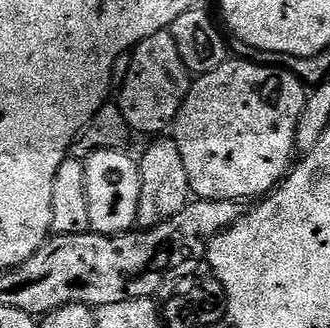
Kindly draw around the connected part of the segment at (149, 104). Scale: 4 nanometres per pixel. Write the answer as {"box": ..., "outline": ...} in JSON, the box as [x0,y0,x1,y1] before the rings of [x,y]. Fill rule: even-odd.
{"box":[119,30,189,134],"outline":[[[166,30],[151,34],[151,38],[147,38],[133,49],[129,69],[127,70],[127,78],[119,85],[119,92],[121,92],[121,100],[119,99],[121,113],[123,118],[127,118],[129,127],[134,133],[157,132],[153,134],[161,134],[164,133],[161,132],[164,128],[166,131],[172,125],[179,114],[185,95],[189,92],[185,63],[183,58],[179,58],[179,46],[175,46],[172,31]]]}

